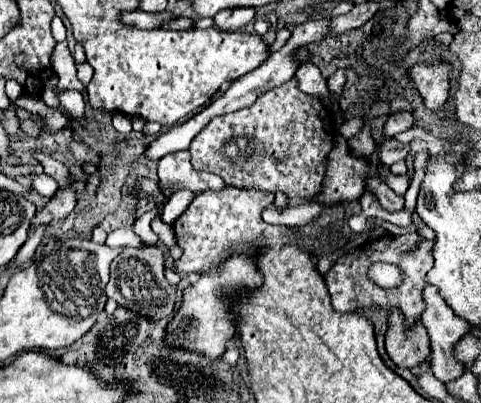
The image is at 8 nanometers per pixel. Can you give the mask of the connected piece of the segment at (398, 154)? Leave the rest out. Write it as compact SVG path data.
M386 138L386 140L382 142L382 146L380 146L378 158L380 158L382 164L392 166L394 162L404 160L406 154L408 154L408 150L410 150L410 144L402 144L402 142L394 140L394 138Z

